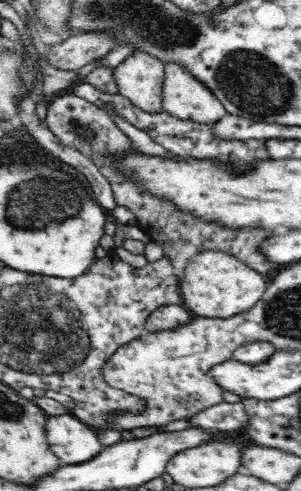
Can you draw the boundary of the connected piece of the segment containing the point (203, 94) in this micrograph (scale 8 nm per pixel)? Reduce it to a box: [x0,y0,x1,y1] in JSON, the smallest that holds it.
[163,61,227,123]

